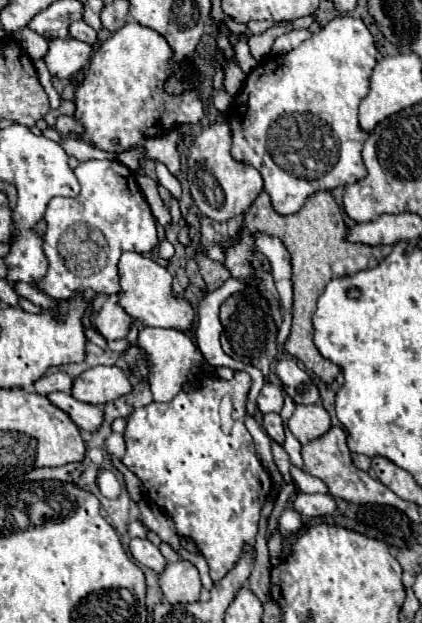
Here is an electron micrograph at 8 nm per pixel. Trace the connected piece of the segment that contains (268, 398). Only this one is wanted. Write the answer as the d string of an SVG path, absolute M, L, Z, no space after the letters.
M265 384L259 398L257 398L257 406L263 414L281 412L281 408L283 408L283 390L275 384Z

